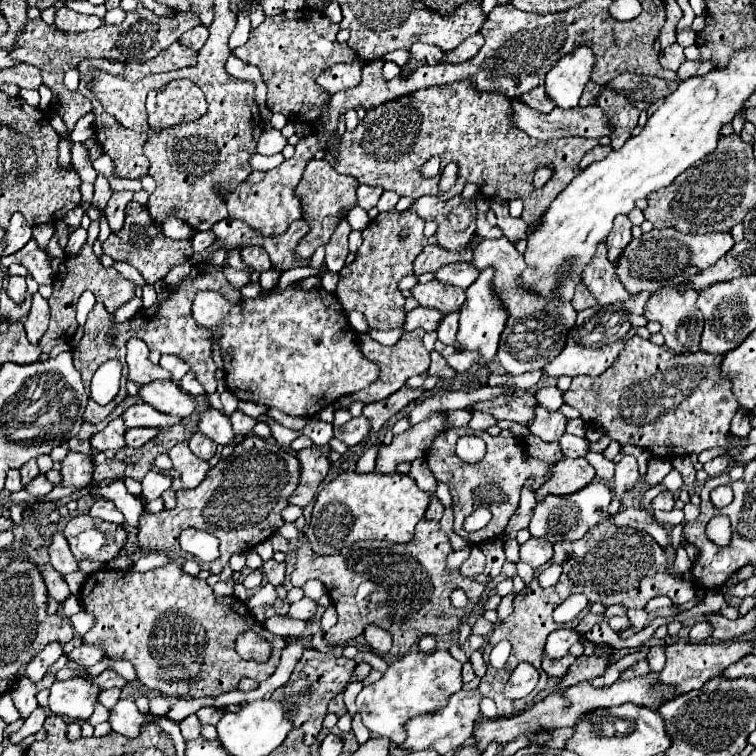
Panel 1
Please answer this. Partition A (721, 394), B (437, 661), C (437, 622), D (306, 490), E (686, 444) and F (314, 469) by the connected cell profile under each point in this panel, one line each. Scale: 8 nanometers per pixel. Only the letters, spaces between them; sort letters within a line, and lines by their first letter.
A E
B
C
D F

